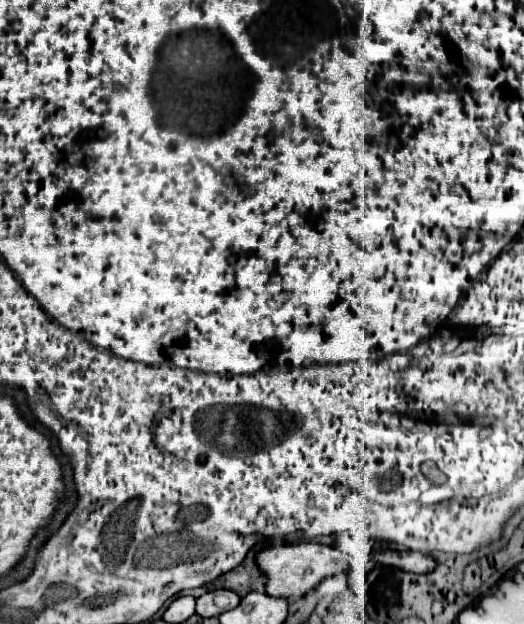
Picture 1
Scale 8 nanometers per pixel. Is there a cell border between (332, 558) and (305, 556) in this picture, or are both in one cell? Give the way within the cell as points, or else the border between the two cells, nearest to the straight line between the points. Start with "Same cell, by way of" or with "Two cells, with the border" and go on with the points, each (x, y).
Same cell, by way of (318, 558)

